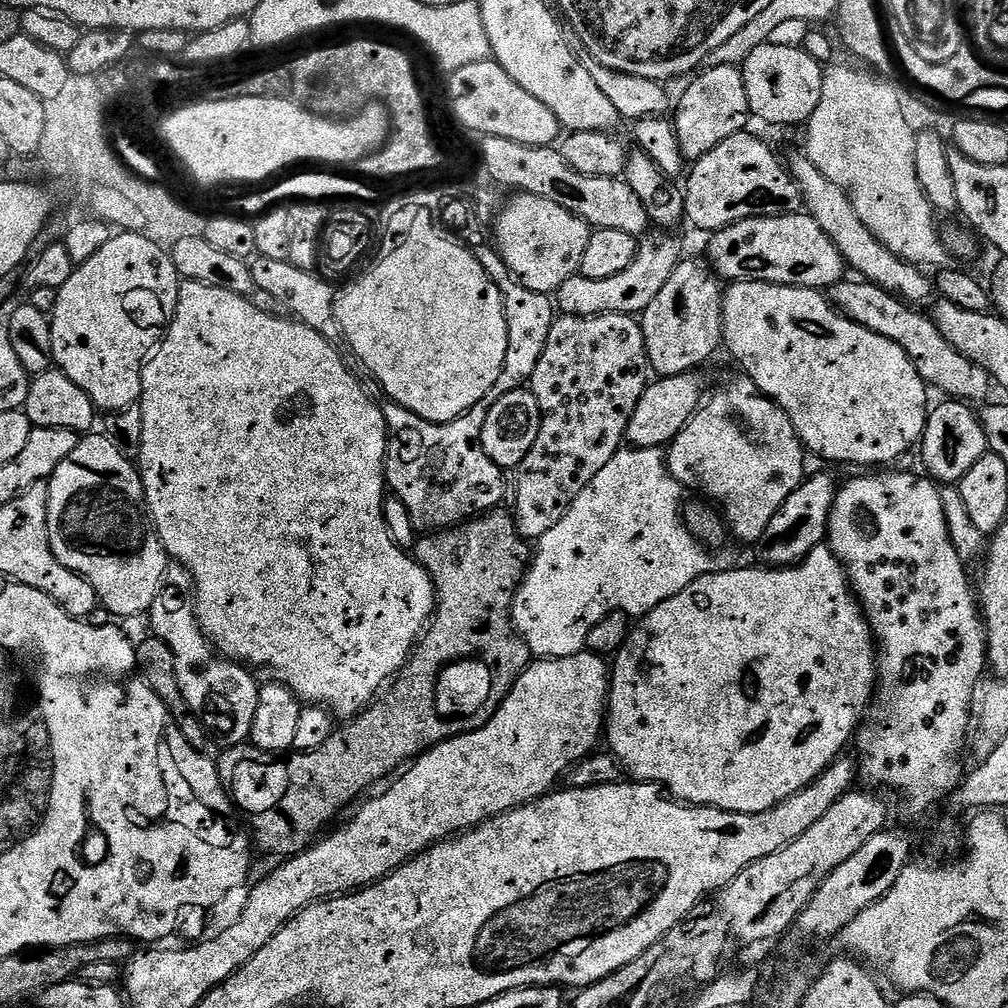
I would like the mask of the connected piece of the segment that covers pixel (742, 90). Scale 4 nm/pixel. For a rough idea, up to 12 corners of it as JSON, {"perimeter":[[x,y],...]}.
{"perimeter":[[708,66],[674,115],[688,162],[745,131],[739,67]]}

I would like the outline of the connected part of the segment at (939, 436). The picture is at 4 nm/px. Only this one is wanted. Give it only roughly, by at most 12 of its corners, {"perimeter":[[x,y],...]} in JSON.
{"perimeter":[[965,401],[931,409],[918,453],[923,471],[955,485],[989,452]]}

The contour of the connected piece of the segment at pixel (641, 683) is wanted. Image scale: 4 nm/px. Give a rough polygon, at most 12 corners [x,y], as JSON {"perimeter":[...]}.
{"perimeter":[[831,548],[631,625],[607,747],[758,814],[849,747],[878,645]]}

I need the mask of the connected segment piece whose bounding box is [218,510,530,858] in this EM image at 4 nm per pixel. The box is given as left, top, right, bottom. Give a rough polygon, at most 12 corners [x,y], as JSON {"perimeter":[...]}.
{"perimeter":[[504,510],[417,539],[436,611],[313,752],[219,757],[291,858],[405,762],[500,709],[530,653]]}

